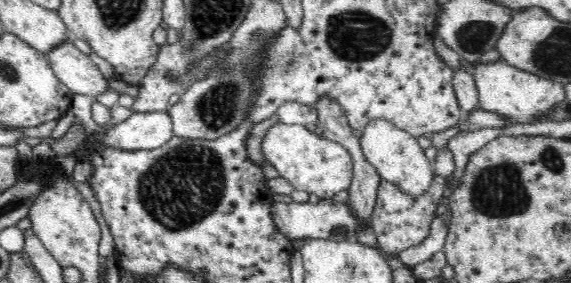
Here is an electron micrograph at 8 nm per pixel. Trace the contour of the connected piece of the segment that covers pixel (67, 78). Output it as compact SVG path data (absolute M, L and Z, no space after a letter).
M65 39L53 45L45 52L49 66L57 78L72 92L73 95L97 98L107 92L108 79L101 73L89 55L85 55L73 45L71 39Z

